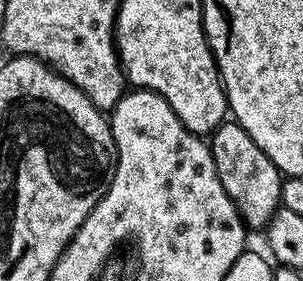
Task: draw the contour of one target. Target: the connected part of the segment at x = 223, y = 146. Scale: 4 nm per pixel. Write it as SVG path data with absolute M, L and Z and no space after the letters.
M224 120L210 135L209 145L217 176L243 218L244 226L252 231L262 231L281 206L284 175L279 173L273 160L269 160L269 156L265 156L265 152L253 144L253 136L249 136L249 132L245 132L245 128L241 128L234 120Z

